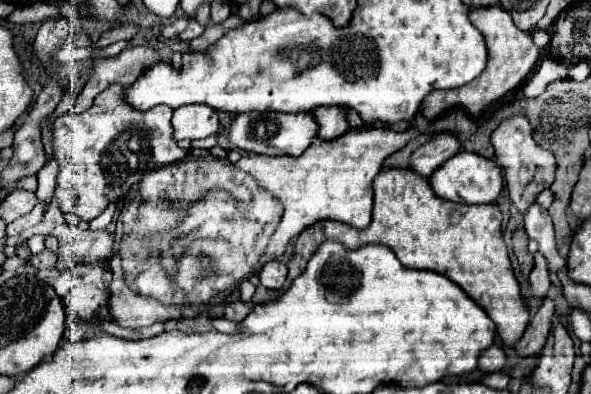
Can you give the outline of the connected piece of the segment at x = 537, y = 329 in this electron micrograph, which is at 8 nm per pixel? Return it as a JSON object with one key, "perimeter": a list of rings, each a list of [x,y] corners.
{"perimeter":[[[544,299],[542,307],[538,309],[536,317],[532,319],[532,323],[528,325],[526,333],[522,335],[522,339],[516,343],[516,351],[518,355],[538,355],[546,343],[546,337],[550,333],[550,323],[554,317],[554,301]]]}

